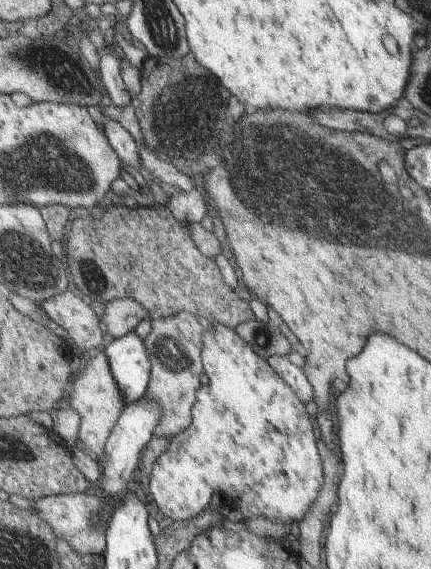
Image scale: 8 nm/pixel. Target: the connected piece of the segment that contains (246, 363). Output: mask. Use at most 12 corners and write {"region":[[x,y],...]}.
{"region":[[236,330],[149,490],[172,520],[215,497],[308,520],[324,461],[306,402]]}

